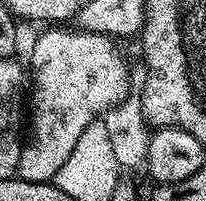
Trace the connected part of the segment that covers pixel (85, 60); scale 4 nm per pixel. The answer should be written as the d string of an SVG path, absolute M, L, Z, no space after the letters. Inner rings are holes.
M50 26L47 29L47 32L39 34L38 41L30 52L28 72L32 77L32 84L35 84L34 117L31 120L29 117L28 120L28 135L20 150L20 162L16 173L17 179L37 184L48 184L53 181L60 166L64 166L64 158L72 154L76 138L84 134L90 123L125 99L131 81L131 69L126 66L121 50L114 45L117 43L110 36L83 32L70 26Z

